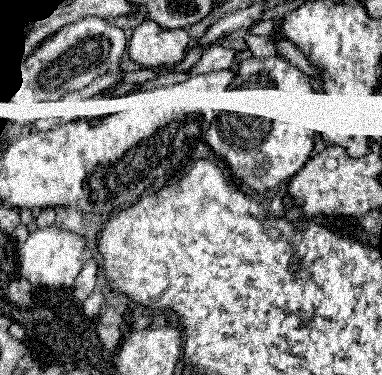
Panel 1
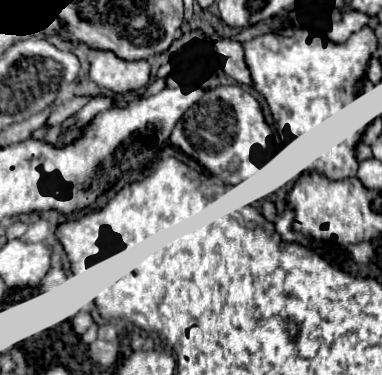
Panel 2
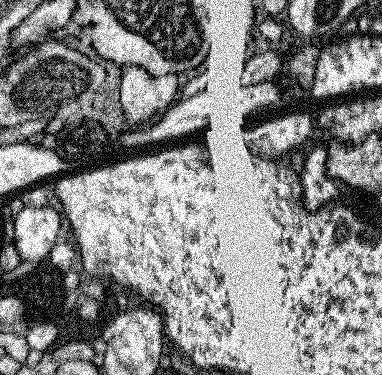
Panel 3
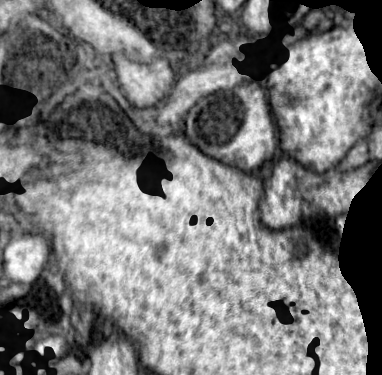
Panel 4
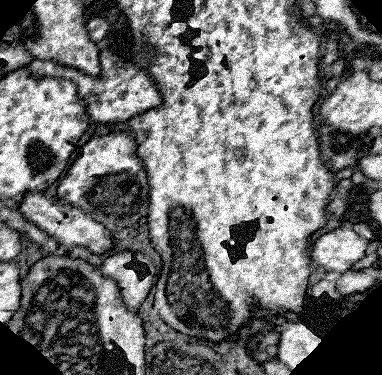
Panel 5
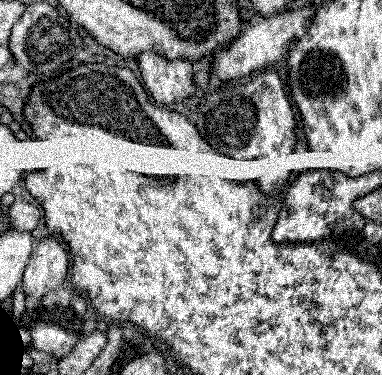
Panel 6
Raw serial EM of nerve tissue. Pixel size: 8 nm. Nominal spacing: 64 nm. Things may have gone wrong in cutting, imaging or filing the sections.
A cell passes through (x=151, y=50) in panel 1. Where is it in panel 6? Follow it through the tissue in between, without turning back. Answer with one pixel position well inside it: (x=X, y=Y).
(x=168, y=81)

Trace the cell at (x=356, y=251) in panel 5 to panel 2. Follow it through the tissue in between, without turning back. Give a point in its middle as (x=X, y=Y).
(x=23, y=264)

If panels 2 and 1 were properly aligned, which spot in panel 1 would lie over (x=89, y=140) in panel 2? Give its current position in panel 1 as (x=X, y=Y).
(x=120, y=133)

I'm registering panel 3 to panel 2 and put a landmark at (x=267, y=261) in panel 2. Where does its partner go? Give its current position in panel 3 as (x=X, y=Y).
(x=302, y=220)

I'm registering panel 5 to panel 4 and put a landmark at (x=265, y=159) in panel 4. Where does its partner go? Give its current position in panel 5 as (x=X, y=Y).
(x=110, y=131)

